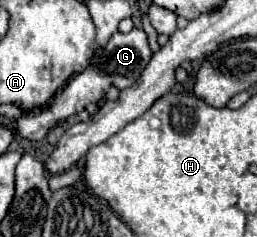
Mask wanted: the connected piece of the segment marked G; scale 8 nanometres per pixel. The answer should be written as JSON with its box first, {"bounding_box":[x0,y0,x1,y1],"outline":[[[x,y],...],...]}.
{"bounding_box":[16,28,152,142],"outline":[[[134,28],[128,34],[116,32],[104,48],[98,48],[98,52],[92,56],[88,68],[84,72],[72,76],[66,82],[66,86],[60,92],[56,92],[52,104],[40,108],[36,112],[28,112],[28,114],[24,114],[18,120],[18,130],[16,130],[18,136],[20,138],[26,138],[30,142],[44,140],[46,134],[48,134],[48,130],[52,130],[58,122],[70,118],[72,114],[82,112],[86,108],[86,104],[90,104],[90,102],[100,102],[104,98],[104,94],[108,92],[110,86],[116,86],[118,90],[132,86],[138,80],[140,72],[146,68],[150,56],[152,56],[152,52],[148,48],[148,40],[146,40],[144,30]]]}

